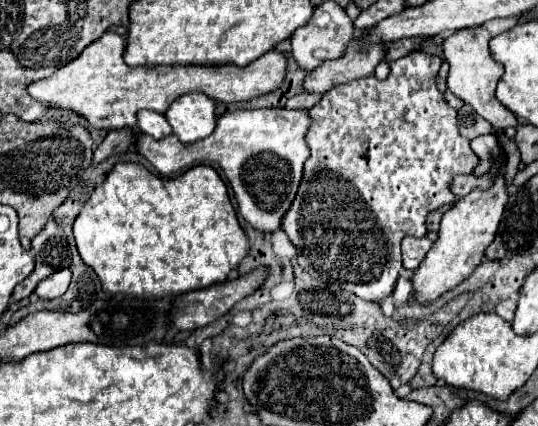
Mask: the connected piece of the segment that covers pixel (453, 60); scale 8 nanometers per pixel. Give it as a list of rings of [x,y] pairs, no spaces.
[[[485,26],[453,32],[443,42],[443,54],[451,66],[451,72],[447,78],[449,90],[457,98],[461,98],[465,104],[473,106],[473,110],[479,116],[485,116],[485,120],[489,120],[493,126],[493,136],[499,138],[499,134],[505,132],[507,128],[517,128],[517,118],[513,116],[513,112],[505,110],[503,104],[499,104],[499,100],[495,98],[495,88],[503,76],[503,68],[489,54],[489,38],[491,34],[485,30]]]

